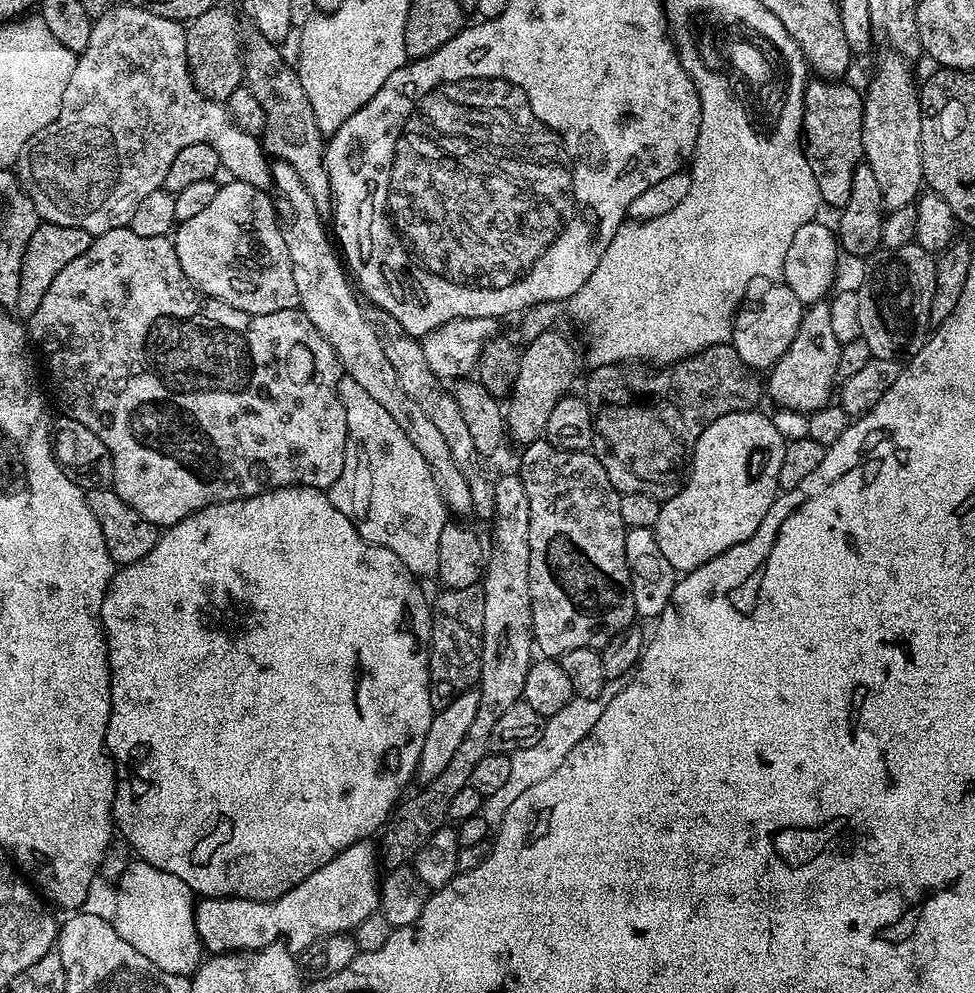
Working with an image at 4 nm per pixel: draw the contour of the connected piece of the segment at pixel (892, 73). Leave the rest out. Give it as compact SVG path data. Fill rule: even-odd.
M884 50L876 64L876 73L863 93L862 146L864 160L882 189L885 209L913 203L922 191L922 114L918 80L912 77L909 61L898 52Z

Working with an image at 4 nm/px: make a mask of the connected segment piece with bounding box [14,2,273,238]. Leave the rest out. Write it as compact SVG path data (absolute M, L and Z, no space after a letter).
M129 2L113 3L106 10L106 14L102 14L102 18L92 22L90 42L86 42L86 50L79 52L76 57L74 74L70 74L70 82L66 86L66 94L62 94L62 106L58 110L58 114L41 132L34 134L34 138L30 138L30 142L26 142L26 146L16 158L14 171L21 188L30 198L30 202L34 202L41 221L58 226L81 228L95 238L106 234L106 230L129 227L138 202L142 202L142 198L146 198L146 194L154 194L156 188L164 187L164 175L166 170L170 170L170 162L174 162L175 156L186 146L194 146L194 142L206 142L206 146L214 146L214 150L218 150L221 169L225 173L228 171L227 175L231 179L241 180L263 190L273 187L270 160L265 153L263 143L246 130L242 130L242 126L234 123L227 107L221 101L207 100L194 86L186 58L185 25L179 20L159 17Z

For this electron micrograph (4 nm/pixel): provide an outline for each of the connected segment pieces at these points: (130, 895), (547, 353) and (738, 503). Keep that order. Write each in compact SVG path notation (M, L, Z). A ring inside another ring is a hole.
M136 858L129 861L116 887L117 909L111 922L118 936L164 973L193 975L202 960L202 945L197 937L196 896L186 882Z
M554 331L538 334L533 340L527 341L520 352L517 380L506 400L506 432L520 446L533 444L544 436L551 411L561 398L573 391L572 383L580 368L580 356L575 346L562 333Z
M760 410L731 412L710 422L710 426L702 430L698 442L692 448L690 471L680 493L661 503L654 529L658 550L662 550L666 562L674 566L676 573L692 572L698 566L710 562L710 558L730 550L730 546L746 542L746 538L750 538L758 526L762 526L762 518L766 518L770 506L781 491L778 470L782 470L785 443L782 434L774 428L771 415L763 416Z

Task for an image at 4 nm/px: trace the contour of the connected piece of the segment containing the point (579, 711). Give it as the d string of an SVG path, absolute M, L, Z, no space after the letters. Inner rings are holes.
M623 679L610 680L605 683L598 699L574 698L570 702L566 702L566 706L562 706L562 710L558 710L558 714L545 719L542 738L538 738L538 742L534 742L534 746L526 746L526 750L511 753L510 774L506 777L505 784L496 793L484 798L482 815L490 826L499 826L502 818L506 818L506 810L510 810L510 805L525 790L530 790L530 786L542 782L542 778L546 778L546 774L554 774L554 770L558 770L558 766L562 766L566 754L570 754L570 750L574 750L574 746L578 746L578 742L582 742L582 738L586 738L586 734L590 734L590 730L594 730L594 722L598 722L598 718L602 718L602 710L606 710L610 698L614 698L614 694L621 692L624 685Z

